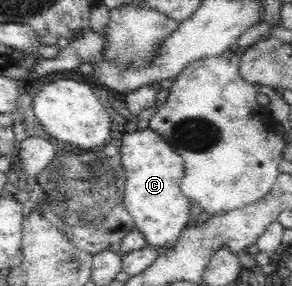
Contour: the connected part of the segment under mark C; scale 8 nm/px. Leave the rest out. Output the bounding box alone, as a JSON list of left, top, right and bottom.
[119,127,189,248]

